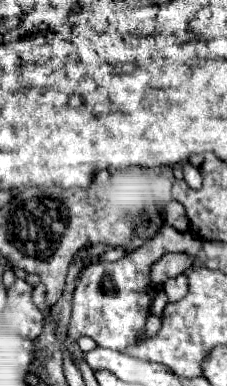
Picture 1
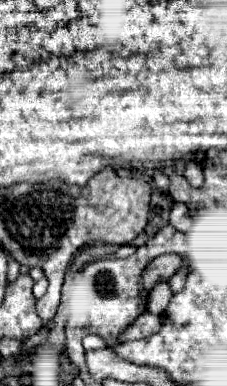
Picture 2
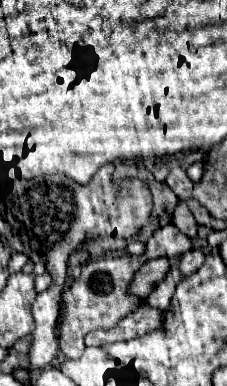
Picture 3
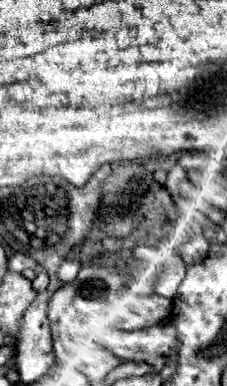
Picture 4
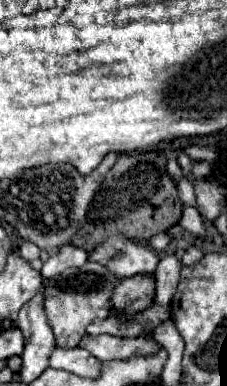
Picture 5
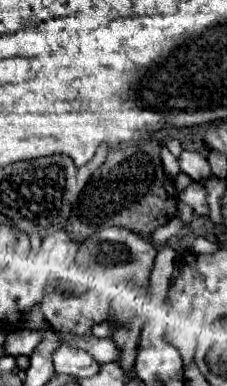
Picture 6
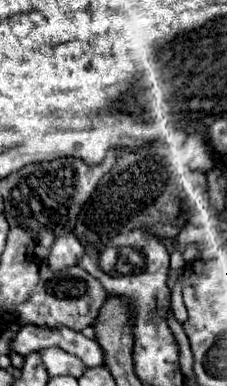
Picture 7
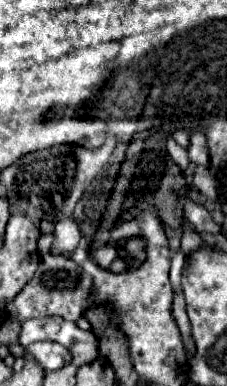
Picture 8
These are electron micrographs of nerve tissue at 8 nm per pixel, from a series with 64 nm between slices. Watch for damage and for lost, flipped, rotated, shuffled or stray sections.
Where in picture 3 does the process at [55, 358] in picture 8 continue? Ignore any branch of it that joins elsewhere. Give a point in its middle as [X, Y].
[91, 373]

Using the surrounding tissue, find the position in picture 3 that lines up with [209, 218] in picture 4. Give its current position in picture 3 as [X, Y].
[206, 226]

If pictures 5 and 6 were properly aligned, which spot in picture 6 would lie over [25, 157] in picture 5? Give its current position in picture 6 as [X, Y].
[17, 154]

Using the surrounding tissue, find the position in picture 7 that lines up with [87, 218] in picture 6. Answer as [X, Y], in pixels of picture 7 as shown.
[97, 227]

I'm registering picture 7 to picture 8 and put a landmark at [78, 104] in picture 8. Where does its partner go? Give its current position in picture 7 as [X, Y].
[80, 110]

